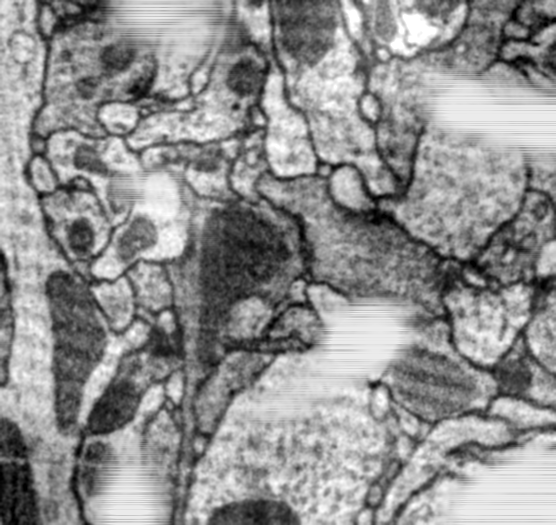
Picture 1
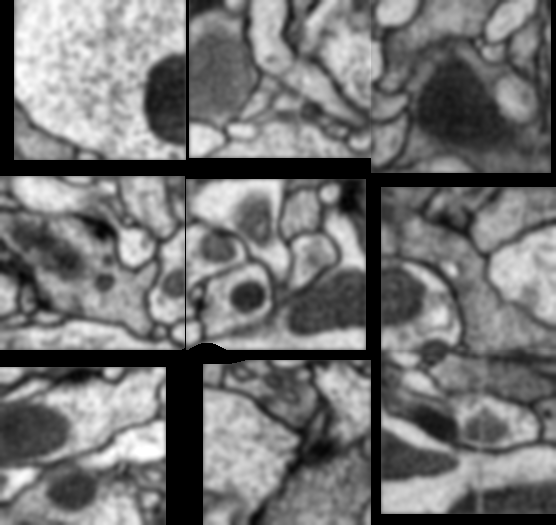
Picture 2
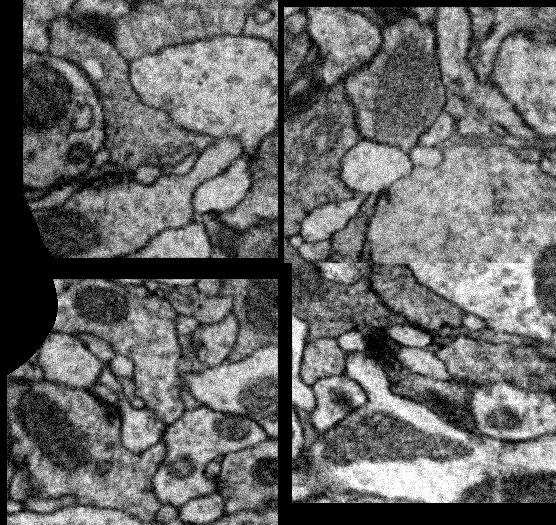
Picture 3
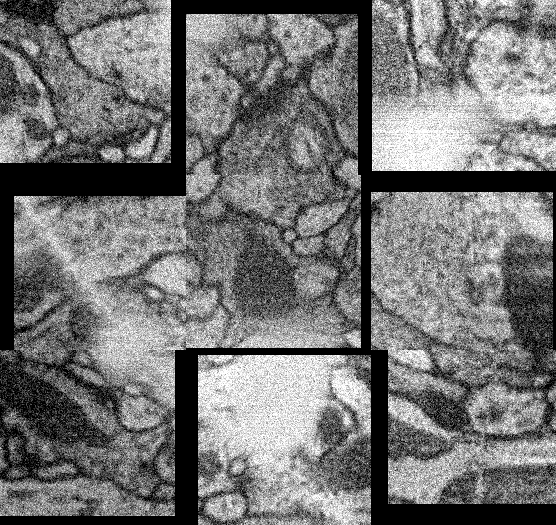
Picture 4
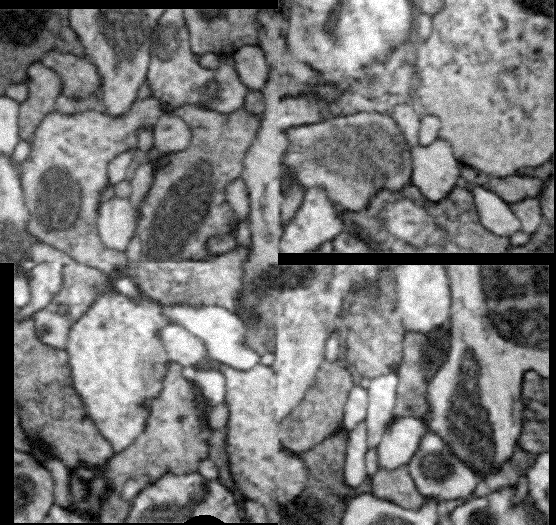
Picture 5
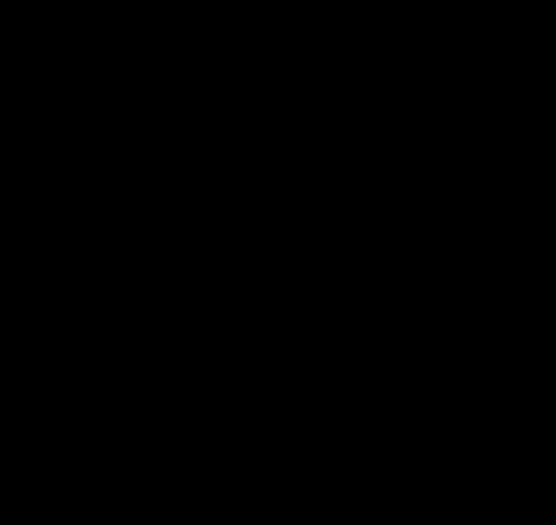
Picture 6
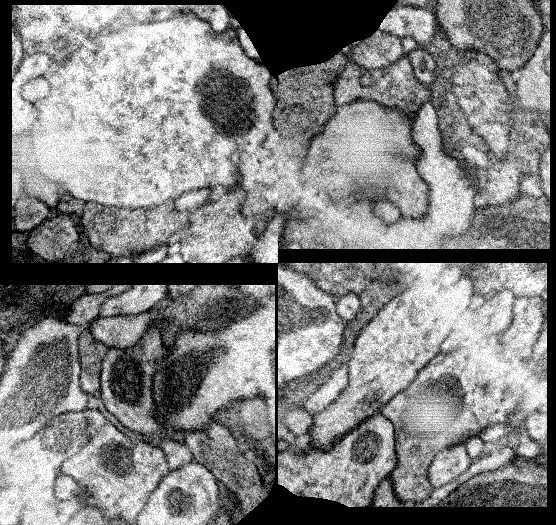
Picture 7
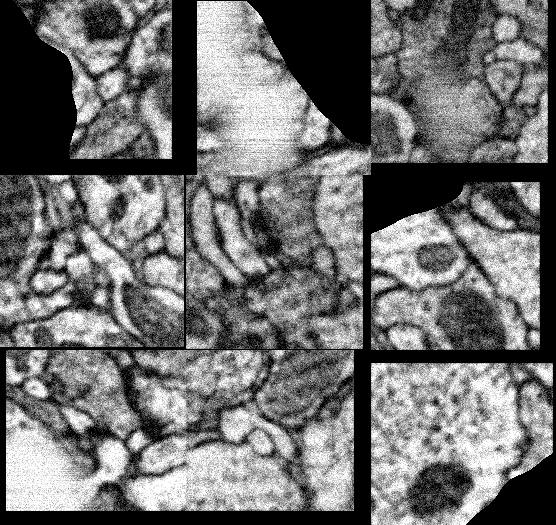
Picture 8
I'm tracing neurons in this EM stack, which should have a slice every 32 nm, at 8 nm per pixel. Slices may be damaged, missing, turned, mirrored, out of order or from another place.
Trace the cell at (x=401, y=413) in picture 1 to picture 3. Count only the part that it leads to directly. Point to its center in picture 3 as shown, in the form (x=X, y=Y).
(x=445, y=126)

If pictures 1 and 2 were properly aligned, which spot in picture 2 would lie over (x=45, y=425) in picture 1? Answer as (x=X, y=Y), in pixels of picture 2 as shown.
(x=449, y=481)

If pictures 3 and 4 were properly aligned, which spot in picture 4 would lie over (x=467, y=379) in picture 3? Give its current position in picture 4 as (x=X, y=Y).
(x=459, y=374)

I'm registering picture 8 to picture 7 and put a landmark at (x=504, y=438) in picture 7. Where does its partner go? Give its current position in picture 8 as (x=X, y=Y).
(x=72, y=226)

